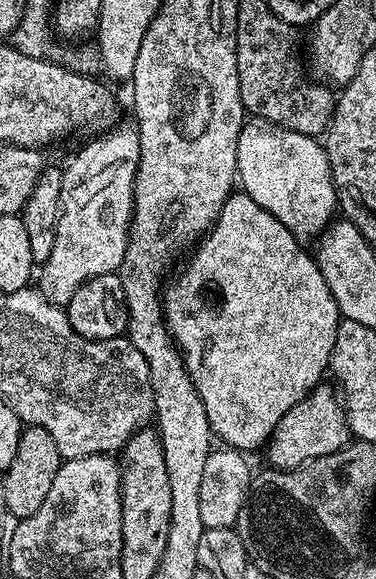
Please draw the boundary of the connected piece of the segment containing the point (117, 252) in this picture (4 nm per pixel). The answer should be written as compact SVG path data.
M131 122L123 123L116 123L114 128L88 139L91 141L72 158L71 165L67 169L62 169L59 221L55 227L53 254L49 254L49 258L41 266L43 277L37 280L43 295L57 305L66 306L85 281L97 278L101 274L118 273L123 267L133 214L133 186L139 165L138 127Z

